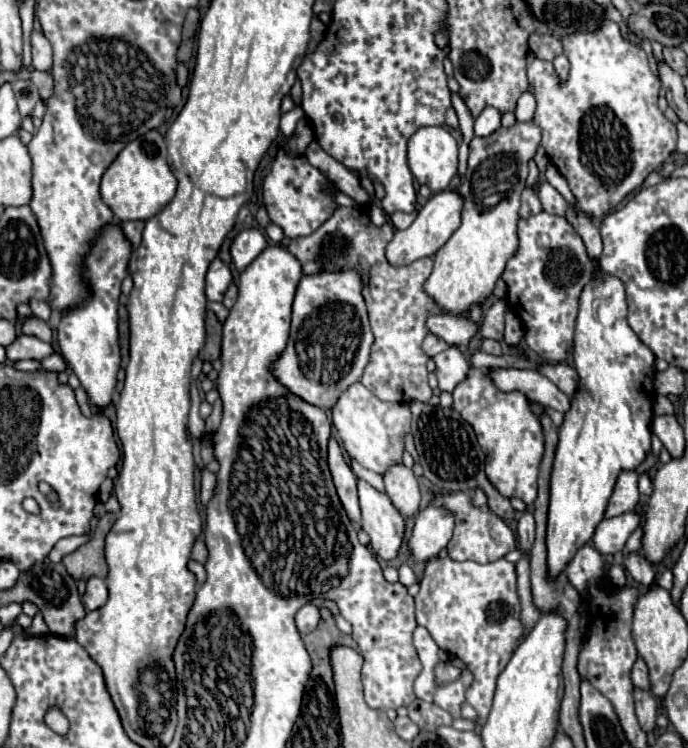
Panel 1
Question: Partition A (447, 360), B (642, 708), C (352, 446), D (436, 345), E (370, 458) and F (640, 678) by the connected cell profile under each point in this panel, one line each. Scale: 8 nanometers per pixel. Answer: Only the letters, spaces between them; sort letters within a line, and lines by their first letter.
A
B
C E
D
F

